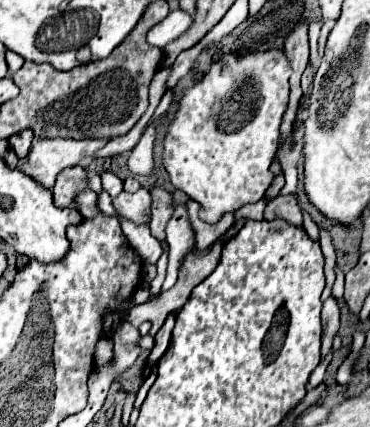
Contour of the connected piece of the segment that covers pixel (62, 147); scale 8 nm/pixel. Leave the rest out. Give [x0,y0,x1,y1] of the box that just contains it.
[24,139,106,189]

